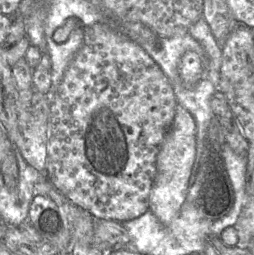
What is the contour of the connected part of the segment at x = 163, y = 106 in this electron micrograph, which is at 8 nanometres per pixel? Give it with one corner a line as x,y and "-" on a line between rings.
103,22
84,30
82,44
66,68
62,81
52,88
47,130
47,155
44,174
49,182
77,207
88,211
95,219
109,219
120,223
140,217
149,210
149,194
156,176
156,159
163,140
170,130
177,101
168,78
143,48
124,34

